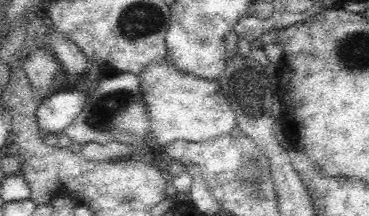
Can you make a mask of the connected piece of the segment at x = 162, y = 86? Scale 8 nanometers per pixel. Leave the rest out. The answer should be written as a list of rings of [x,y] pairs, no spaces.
[[[163,58],[149,62],[139,74],[139,81],[149,115],[149,137],[157,148],[165,148],[175,140],[201,142],[236,131],[235,111],[217,79],[207,80],[190,72],[181,72]]]

